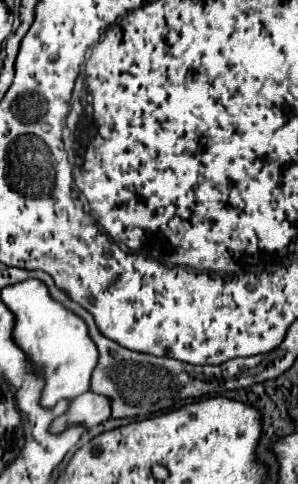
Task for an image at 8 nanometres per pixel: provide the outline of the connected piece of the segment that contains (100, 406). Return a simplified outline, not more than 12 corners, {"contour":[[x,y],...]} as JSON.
{"contour":[[89,390],[71,402],[53,432],[85,422],[93,428],[109,420],[111,400]]}

